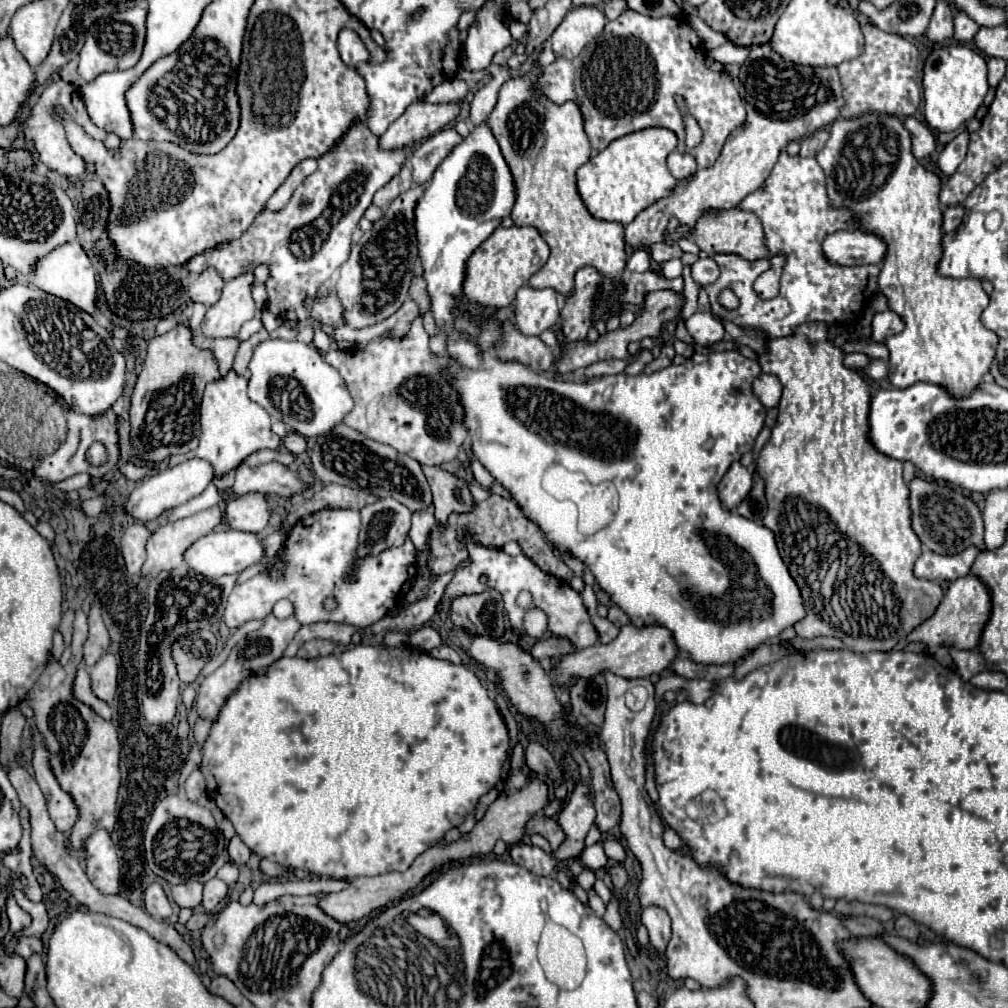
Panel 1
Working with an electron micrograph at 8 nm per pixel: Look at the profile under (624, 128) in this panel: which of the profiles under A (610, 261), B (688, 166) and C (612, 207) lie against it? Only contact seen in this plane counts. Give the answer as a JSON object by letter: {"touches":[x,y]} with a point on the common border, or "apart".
{"A":{"touches":[583,127]},"B":{"touches":[690,155]},"C":{"touches":[640,130]}}

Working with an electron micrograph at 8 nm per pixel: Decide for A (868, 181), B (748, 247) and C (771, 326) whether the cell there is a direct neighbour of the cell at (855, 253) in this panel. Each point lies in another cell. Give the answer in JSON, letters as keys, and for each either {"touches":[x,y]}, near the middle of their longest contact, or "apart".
{"A":{"touches":[878,237]},"B":"apart","C":{"touches":[837,263]}}

